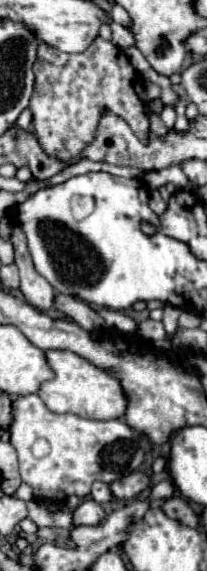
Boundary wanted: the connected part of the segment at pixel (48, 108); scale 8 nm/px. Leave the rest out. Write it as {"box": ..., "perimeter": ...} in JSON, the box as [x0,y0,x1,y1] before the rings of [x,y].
{"box":[29,38,151,164],"perimeter":[[[95,38],[89,50],[81,54],[67,54],[41,42],[33,72],[35,92],[29,104],[33,112],[33,132],[49,156],[67,164],[77,162],[77,154],[93,140],[101,110],[107,108],[125,118],[137,138],[147,142],[151,110],[143,90],[143,78],[113,42]]]}

